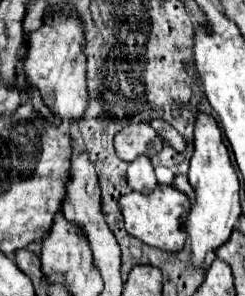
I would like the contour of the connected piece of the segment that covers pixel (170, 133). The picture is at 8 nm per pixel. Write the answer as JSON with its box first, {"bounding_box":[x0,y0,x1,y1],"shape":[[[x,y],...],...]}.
{"bounding_box":[149,120,185,152],"shape":[[[151,120],[149,124],[157,130],[157,134],[163,138],[163,142],[169,144],[175,152],[183,152],[185,150],[185,138],[171,124],[167,124],[163,120]]]}

